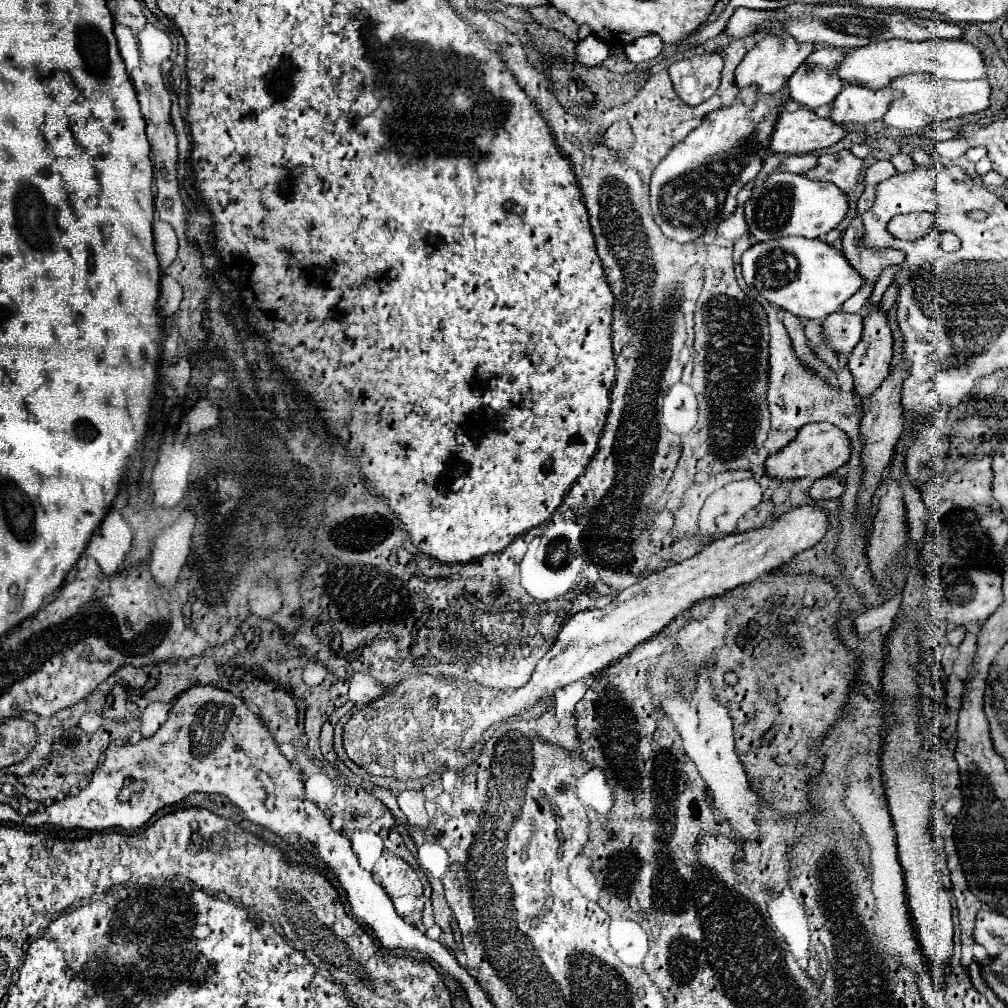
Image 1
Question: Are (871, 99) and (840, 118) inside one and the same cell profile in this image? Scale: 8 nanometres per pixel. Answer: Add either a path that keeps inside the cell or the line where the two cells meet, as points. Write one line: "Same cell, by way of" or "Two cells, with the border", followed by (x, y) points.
Same cell, by way of (844, 95)

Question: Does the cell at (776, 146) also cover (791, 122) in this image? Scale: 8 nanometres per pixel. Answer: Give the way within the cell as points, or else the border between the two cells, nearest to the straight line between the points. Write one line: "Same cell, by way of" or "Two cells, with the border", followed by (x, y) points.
Same cell, by way of (777, 143), (793, 130)

